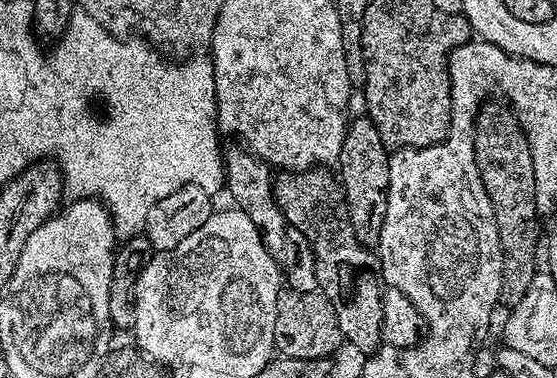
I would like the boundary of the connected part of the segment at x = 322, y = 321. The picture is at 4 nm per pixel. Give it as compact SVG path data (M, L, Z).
M282 288L277 296L275 307L275 339L273 348L280 356L295 359L319 359L334 356L337 348L343 345L339 331L339 319L335 319L335 307L331 307L320 291L304 293L291 288Z

